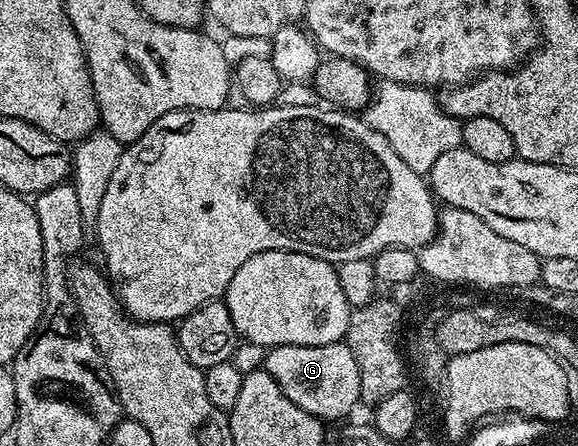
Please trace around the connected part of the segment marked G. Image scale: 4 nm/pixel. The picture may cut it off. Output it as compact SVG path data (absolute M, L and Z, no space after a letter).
M335 341L325 345L273 345L264 354L264 370L282 387L286 399L290 403L298 403L302 411L310 411L319 421L339 422L355 405L361 404L360 380L358 379L358 363L354 363L354 351L344 341Z

